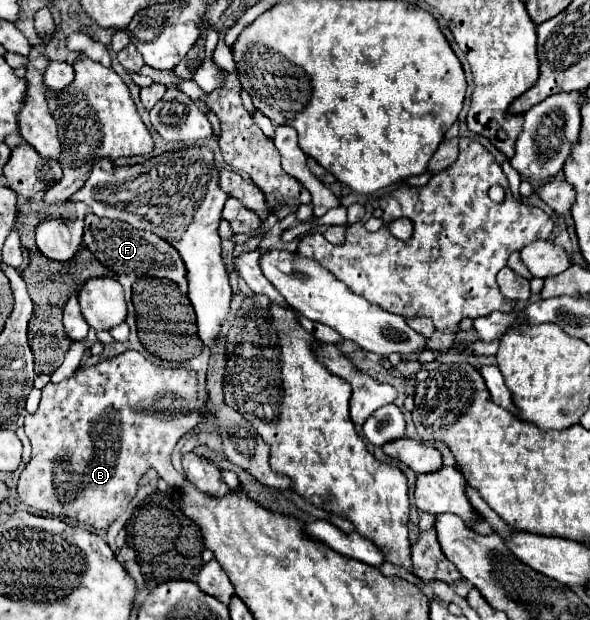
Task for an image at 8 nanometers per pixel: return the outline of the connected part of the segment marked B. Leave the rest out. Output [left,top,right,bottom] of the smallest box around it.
[20,350,196,528]

